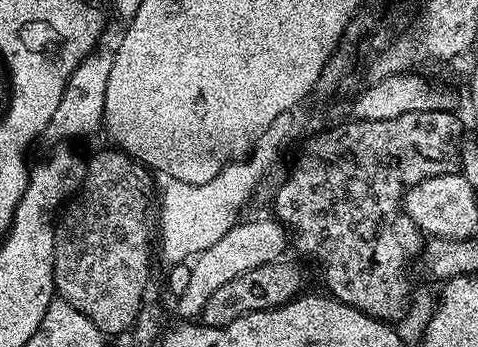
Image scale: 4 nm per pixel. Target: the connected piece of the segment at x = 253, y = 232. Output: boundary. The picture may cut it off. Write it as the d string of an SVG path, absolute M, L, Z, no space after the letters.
M275 217L269 219L248 219L237 221L223 237L214 241L210 249L191 260L190 282L186 290L175 300L176 311L184 321L196 321L204 314L206 301L234 277L246 273L250 269L258 269L267 263L275 263L281 258L284 246L289 246L290 235L283 223Z

